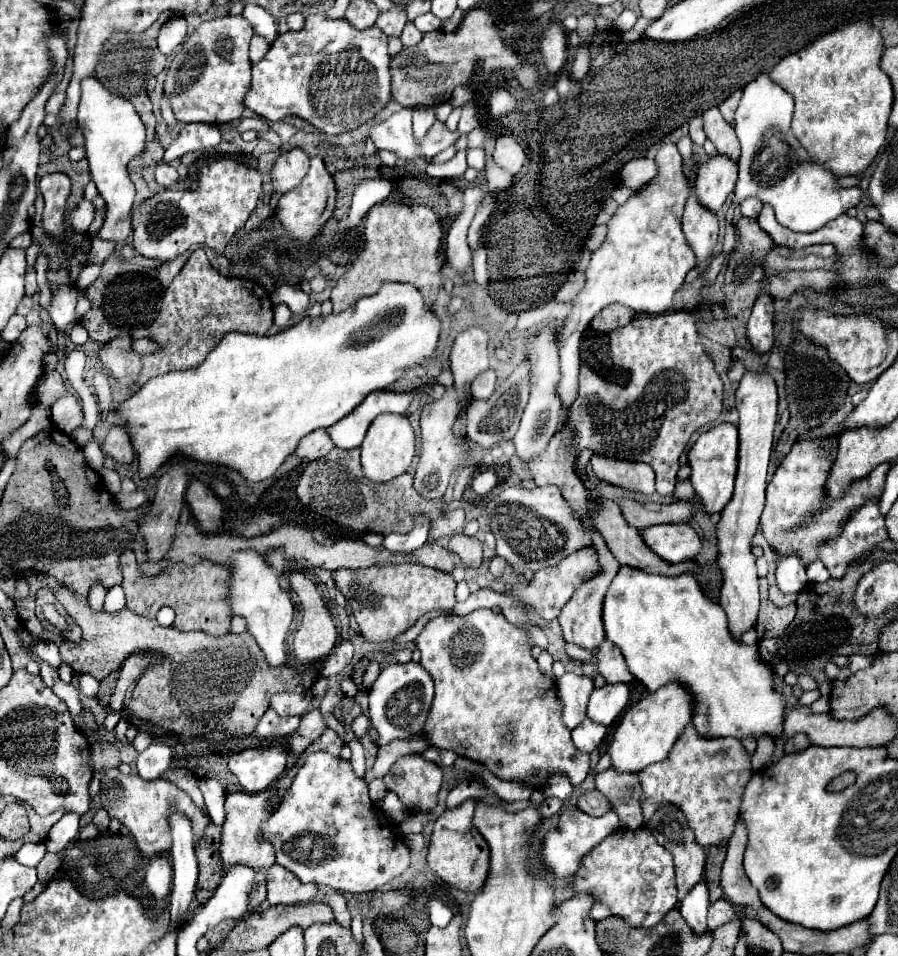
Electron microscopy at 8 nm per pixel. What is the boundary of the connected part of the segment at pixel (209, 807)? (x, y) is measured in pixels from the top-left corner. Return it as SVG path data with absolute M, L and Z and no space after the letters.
M200 780L200 790L206 802L206 812L210 816L210 820L222 828L224 820L226 820L226 810L224 810L224 786L218 780Z

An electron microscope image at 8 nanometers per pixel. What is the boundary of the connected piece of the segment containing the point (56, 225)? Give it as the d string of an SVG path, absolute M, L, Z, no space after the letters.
M62 172L46 174L40 180L40 192L46 202L42 212L44 230L52 236L62 236L62 216L64 216L66 198L70 194L70 178Z

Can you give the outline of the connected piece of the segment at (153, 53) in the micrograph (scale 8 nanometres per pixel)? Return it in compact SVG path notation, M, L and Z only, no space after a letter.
M162 14L160 20L156 20L156 24L148 30L144 30L142 34L134 34L134 32L114 32L114 36L108 38L108 42L104 44L102 52L100 52L100 60L96 66L96 78L104 84L104 88L108 88L112 94L122 96L126 100L130 100L136 108L136 112L140 114L146 130L148 130L148 140L146 140L146 150L136 156L130 162L130 172L140 172L142 166L150 166L162 160L162 146L154 142L154 126L156 126L156 118L152 112L152 104L150 98L146 94L146 86L150 78L156 78L168 64L168 58L158 50L156 46L156 38L160 32L160 26L170 18L170 14Z

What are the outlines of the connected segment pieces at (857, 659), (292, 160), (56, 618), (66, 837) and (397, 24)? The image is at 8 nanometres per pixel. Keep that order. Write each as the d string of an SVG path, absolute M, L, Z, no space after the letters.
M848 656L848 668L850 668L852 672L858 672L858 670L866 668L868 664L872 664L874 658L876 658L876 656Z
M294 148L282 154L272 168L272 182L278 194L286 194L300 186L304 176L308 174L308 154L300 148Z
M44 606L44 618L46 618L48 622L52 622L56 628L66 630L66 620L56 612L54 606Z
M66 812L60 818L60 822L50 830L48 840L44 844L50 852L60 852L62 848L66 848L76 838L78 830L80 830L80 816L74 812Z
M396 2L390 10L380 12L376 26L386 34L386 36L400 36L402 28L406 24L406 4Z

